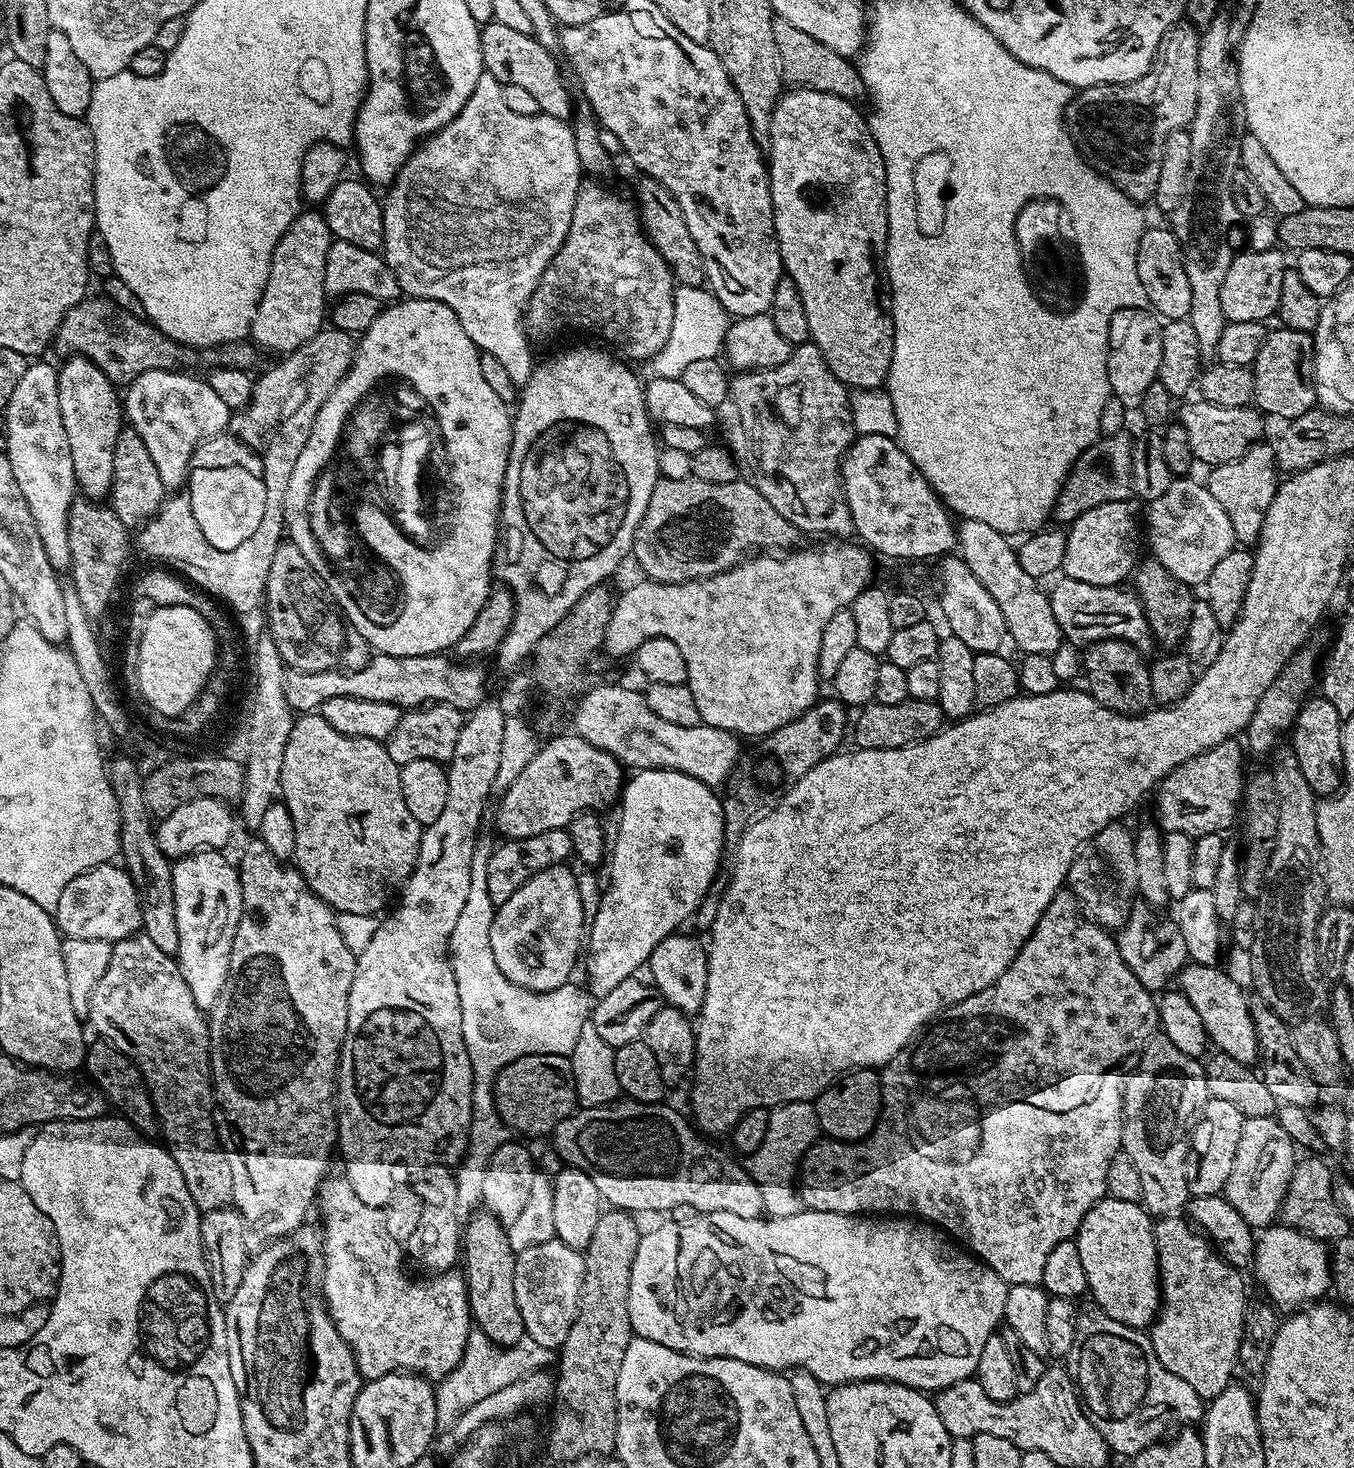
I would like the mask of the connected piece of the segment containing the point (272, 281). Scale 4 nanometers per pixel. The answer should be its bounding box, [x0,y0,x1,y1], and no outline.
[251,210,333,354]

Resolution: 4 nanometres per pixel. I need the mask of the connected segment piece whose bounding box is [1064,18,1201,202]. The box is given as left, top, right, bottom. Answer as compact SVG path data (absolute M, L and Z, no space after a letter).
M1184 18L1177 20L1170 26L1170 30L1166 30L1166 34L1162 34L1162 42L1146 75L1125 84L1099 84L1079 89L1064 112L1064 123L1075 139L1080 155L1131 200L1145 202L1144 200L1151 201L1155 197L1166 138L1187 129L1194 118L1198 106L1200 37L1197 25Z

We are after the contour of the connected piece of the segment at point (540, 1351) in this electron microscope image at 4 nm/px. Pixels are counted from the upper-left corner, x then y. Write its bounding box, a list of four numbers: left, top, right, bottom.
[435,1330,554,1429]

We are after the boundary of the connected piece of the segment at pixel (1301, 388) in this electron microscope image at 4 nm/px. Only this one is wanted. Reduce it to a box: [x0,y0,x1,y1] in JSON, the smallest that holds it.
[1250,326,1317,422]

